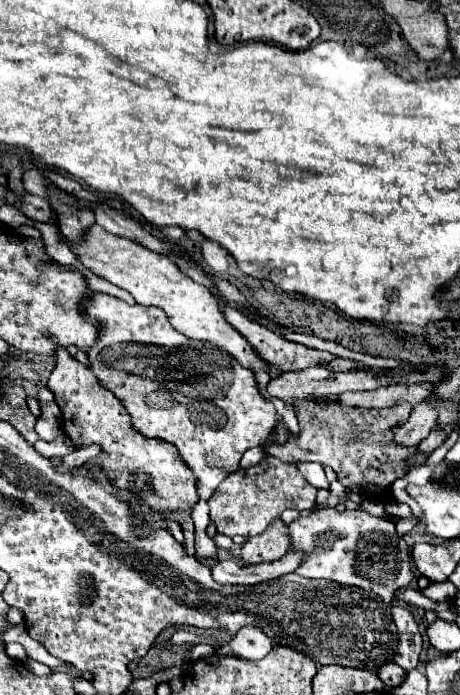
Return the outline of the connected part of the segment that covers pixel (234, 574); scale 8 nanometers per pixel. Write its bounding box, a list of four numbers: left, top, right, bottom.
[212,552,300,586]

